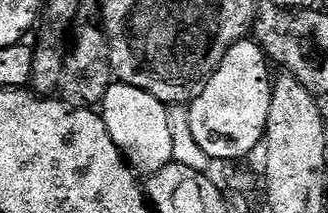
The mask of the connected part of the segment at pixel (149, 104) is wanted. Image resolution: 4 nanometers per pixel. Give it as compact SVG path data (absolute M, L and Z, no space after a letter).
M112 82L103 98L101 114L109 137L113 137L113 145L117 145L123 158L140 176L157 173L173 162L173 133L169 129L168 108L152 94L136 86Z

